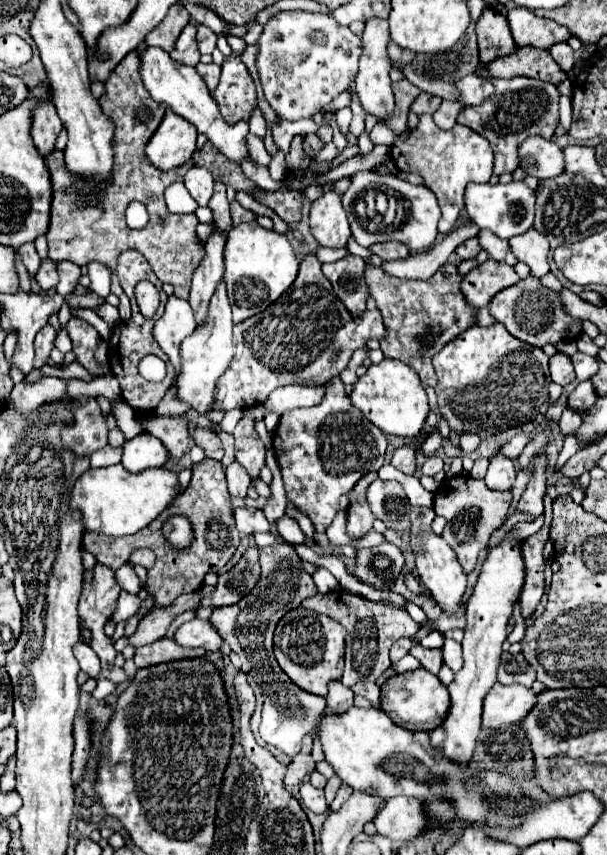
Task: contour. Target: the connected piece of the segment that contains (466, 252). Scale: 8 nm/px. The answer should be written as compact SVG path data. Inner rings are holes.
M474 237L474 239L468 239L468 241L464 241L462 245L458 245L456 247L456 253L458 253L458 257L460 259L472 259L472 257L476 257L478 253L480 253L480 243L478 243L478 239Z

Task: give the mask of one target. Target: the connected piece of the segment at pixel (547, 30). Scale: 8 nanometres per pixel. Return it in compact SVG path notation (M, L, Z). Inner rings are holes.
M514 7L508 11L508 23L518 47L536 47L548 49L556 43L564 43L572 37L572 33L550 19L540 19L532 11L524 7Z

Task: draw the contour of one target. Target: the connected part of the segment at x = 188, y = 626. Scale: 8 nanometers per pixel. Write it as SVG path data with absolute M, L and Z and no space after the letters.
M192 619L184 623L176 631L174 639L182 647L192 647L192 649L202 647L206 651L220 651L222 645L222 637L218 635L218 631L210 625L210 621L202 621L202 619Z

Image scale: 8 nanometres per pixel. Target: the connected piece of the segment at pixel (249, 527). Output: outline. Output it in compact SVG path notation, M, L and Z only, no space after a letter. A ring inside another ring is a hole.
M236 507L234 509L234 521L236 529L240 533L258 533L258 531L270 531L270 525L262 511L250 509L250 507Z

